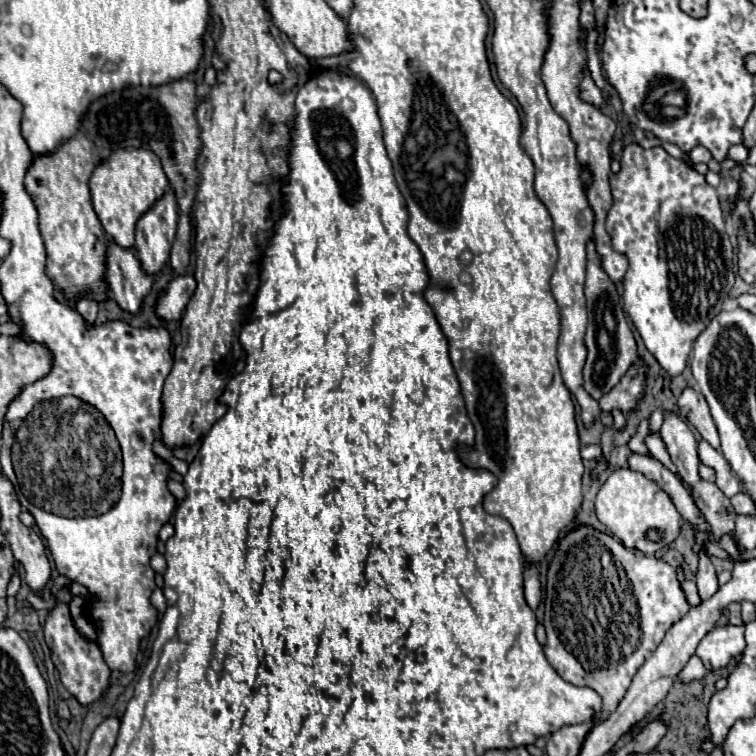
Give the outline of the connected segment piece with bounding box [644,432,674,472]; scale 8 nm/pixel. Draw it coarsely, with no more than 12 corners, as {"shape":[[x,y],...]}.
{"shape":[[660,432],[648,434],[644,438],[650,454],[666,466],[670,462],[670,454],[666,450]]}

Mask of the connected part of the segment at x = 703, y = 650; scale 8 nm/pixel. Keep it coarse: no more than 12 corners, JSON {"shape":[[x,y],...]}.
{"shape":[[716,626],[696,654],[720,670],[744,652],[744,626]]}

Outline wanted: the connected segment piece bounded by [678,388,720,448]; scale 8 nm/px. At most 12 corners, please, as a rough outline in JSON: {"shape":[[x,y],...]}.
{"shape":[[684,388],[678,414],[714,448],[720,448],[716,424],[700,390]]}

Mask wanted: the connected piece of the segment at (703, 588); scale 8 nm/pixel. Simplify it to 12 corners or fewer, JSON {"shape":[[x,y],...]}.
{"shape":[[704,552],[696,584],[702,600],[720,588],[716,570]]}

